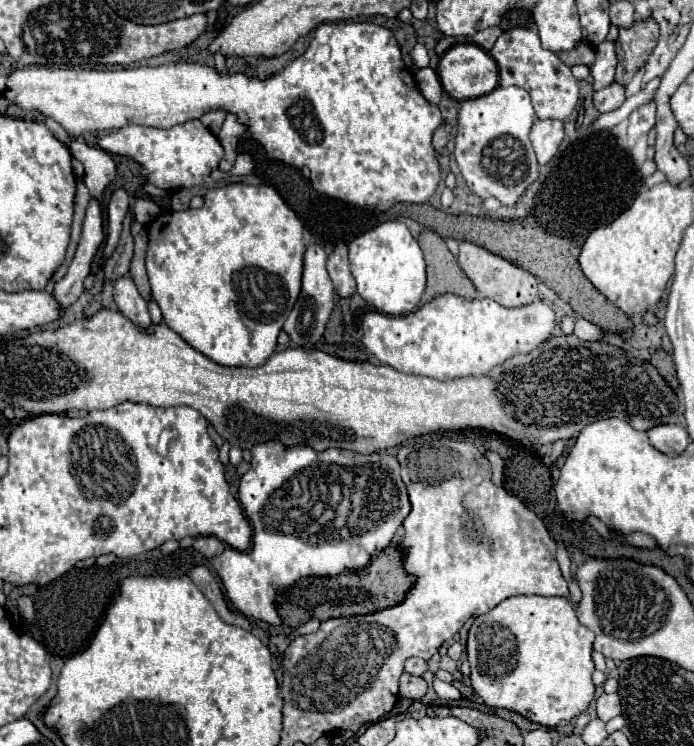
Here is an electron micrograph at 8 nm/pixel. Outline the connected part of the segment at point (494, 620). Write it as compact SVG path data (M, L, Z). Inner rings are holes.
M511 596L497 604L487 614L475 618L469 640L467 656L471 664L471 688L487 706L507 708L523 718L541 724L545 728L555 728L559 722L569 722L587 710L593 700L595 686L591 674L595 672L591 652L595 634L579 624L577 614L565 596Z

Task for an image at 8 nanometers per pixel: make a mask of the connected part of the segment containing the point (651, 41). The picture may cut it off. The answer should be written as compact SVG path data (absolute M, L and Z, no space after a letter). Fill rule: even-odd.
M649 16L647 20L637 20L631 28L619 28L617 38L617 76L615 82L627 86L633 74L643 62L647 62L659 40L659 24Z

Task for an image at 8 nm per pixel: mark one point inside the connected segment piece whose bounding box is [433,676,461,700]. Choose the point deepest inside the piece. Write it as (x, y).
(448, 691)

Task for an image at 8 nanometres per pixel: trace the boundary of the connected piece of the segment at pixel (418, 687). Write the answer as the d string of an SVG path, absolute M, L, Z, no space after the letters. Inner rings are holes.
M407 672L401 674L401 692L399 692L401 698L421 700L425 696L425 692L427 692L427 682L423 678L407 674Z

